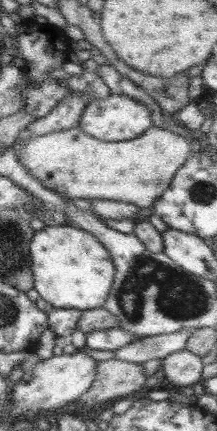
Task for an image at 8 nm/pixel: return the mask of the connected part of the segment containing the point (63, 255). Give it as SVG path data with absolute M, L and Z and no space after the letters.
M75 225L45 226L35 231L29 246L34 288L51 307L86 310L103 307L113 285L115 265L105 245Z

